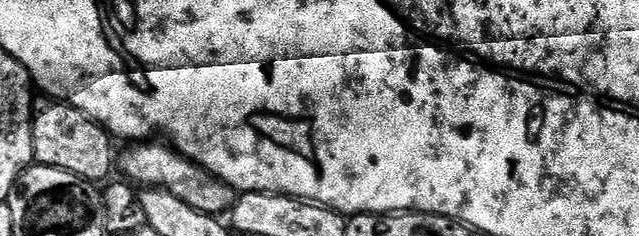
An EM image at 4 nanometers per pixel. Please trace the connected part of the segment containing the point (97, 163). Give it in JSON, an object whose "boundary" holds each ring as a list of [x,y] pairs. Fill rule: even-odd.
{"boundary":[[[45,102],[33,113],[33,159],[48,168],[67,170],[84,180],[105,182],[115,172],[114,137],[87,114],[70,104]],[[109,176],[109,177],[108,177]]]}

